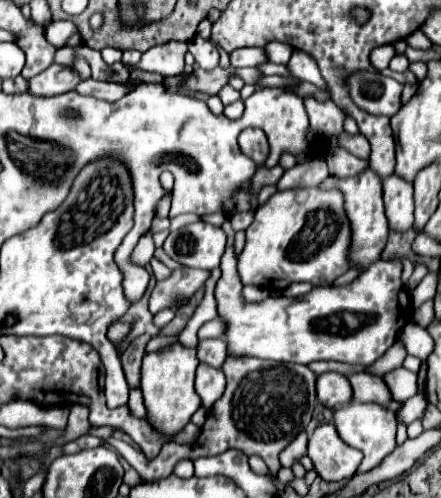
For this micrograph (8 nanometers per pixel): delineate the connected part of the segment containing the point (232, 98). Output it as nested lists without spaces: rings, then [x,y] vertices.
[[[229,84],[223,87],[218,93],[224,106],[227,106],[240,99],[240,91],[235,90]]]

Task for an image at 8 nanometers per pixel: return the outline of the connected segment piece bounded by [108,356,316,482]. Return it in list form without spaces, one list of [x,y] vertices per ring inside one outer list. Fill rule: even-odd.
[[[228,356],[222,364],[226,374],[226,390],[208,410],[206,422],[202,426],[200,438],[192,446],[180,446],[176,442],[168,442],[162,446],[160,454],[148,460],[140,450],[132,448],[126,442],[110,438],[108,442],[122,454],[122,458],[142,476],[146,482],[154,482],[172,474],[174,466],[184,458],[198,456],[216,456],[230,448],[244,452],[246,456],[258,454],[276,476],[280,470],[278,454],[302,432],[316,406],[316,374],[310,368],[286,368],[286,364],[278,364],[272,360],[260,358],[232,358]]]

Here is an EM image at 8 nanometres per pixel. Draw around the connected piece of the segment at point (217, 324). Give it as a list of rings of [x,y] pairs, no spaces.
[[[218,318],[206,322],[200,332],[198,332],[198,338],[204,340],[204,338],[224,338],[224,322],[220,322]]]

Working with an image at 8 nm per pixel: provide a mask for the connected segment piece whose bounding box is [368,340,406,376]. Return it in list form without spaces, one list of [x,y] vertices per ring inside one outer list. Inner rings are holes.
[[[396,340],[394,346],[392,346],[382,358],[378,358],[372,366],[368,366],[368,370],[370,370],[372,374],[376,374],[376,376],[384,376],[386,372],[390,372],[390,370],[394,370],[394,368],[400,368],[402,362],[404,362],[404,358],[406,358],[404,344],[402,344],[400,340]]]

